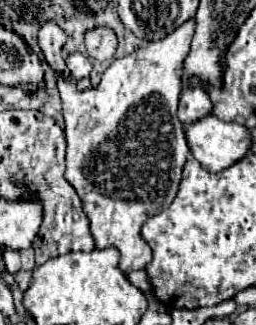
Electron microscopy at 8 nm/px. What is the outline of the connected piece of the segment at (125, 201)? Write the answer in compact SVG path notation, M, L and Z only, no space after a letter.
M190 18L188 22L184 22L180 28L176 28L172 34L168 34L166 38L158 40L158 42L150 42L146 48L142 48L140 52L134 52L130 56L124 56L120 60L114 60L110 64L110 68L104 72L102 80L98 86L94 86L92 90L88 92L82 92L76 88L76 84L72 82L70 76L62 74L62 72L56 72L56 84L58 84L58 90L60 90L60 96L62 96L62 112L64 112L64 132L66 132L66 144L68 144L68 152L66 152L66 180L74 186L74 190L78 192L80 200L82 200L82 210L84 214L88 216L90 220L90 234L94 238L94 244L96 248L118 248L120 250L120 270L124 274L132 272L132 270L144 270L146 264L152 260L152 250L150 246L140 238L140 228L142 224L156 216L162 206L164 206L164 200L166 196L170 194L170 188L176 186L178 190L178 184L182 180L182 166L190 154L190 148L188 148L188 142L186 142L186 134L184 134L184 128L182 128L182 122L178 120L176 116L176 110L178 110L178 100L180 100L180 94L182 94L182 70L184 70L184 58L188 56L188 50L190 50L190 44L192 44L192 34L194 34L194 28L196 28L196 20Z

